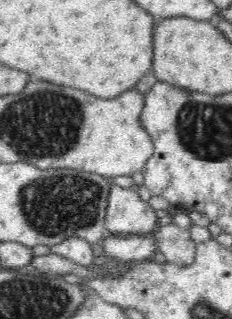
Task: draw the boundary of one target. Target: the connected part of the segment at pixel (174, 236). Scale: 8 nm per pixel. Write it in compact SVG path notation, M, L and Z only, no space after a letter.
M175 223L159 225L153 232L156 237L156 250L162 252L167 262L186 264L192 262L195 254L195 242L186 229Z

